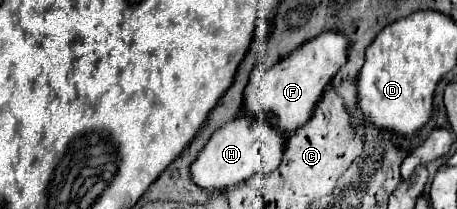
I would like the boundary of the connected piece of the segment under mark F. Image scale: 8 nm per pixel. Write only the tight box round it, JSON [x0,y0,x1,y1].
[243,32,347,132]

